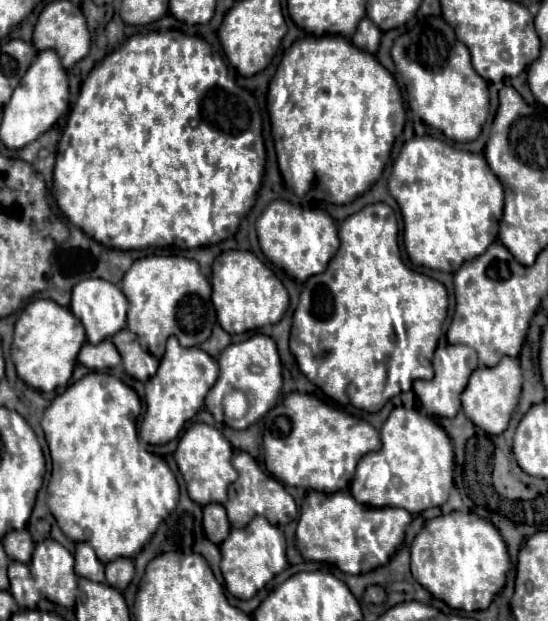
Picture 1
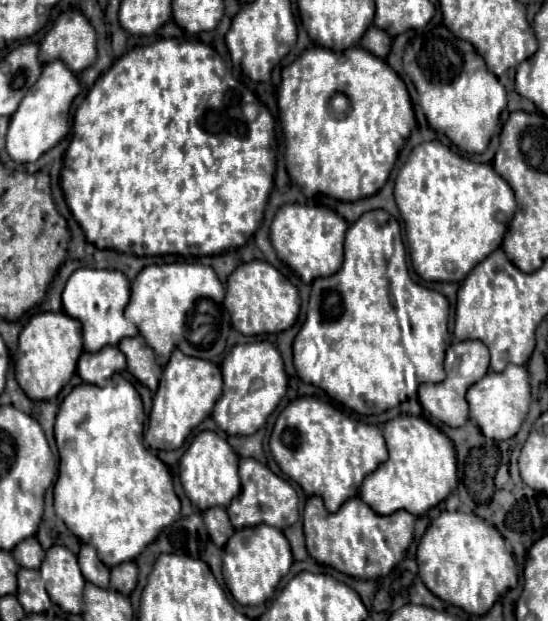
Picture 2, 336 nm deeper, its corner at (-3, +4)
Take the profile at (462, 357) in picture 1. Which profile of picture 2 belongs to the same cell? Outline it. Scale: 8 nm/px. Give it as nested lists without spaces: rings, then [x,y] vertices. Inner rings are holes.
[[[479,341],[453,343],[447,349],[447,355],[445,355],[445,373],[447,373],[445,381],[419,385],[419,403],[421,403],[421,407],[445,425],[461,427],[469,417],[469,405],[465,401],[465,393],[487,371],[489,371],[489,351],[483,343],[479,343]]]

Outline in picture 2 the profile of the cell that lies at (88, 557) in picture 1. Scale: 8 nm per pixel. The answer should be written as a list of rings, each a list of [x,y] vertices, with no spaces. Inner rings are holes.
[[[81,545],[81,551],[79,551],[79,567],[83,571],[83,577],[89,583],[95,583],[97,587],[103,587],[103,589],[109,587],[109,567],[105,567],[99,561],[97,551],[91,545]]]

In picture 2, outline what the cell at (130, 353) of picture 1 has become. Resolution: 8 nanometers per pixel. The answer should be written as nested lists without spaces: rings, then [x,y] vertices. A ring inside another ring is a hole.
[[[141,335],[131,337],[131,339],[123,339],[119,343],[119,349],[127,357],[127,369],[129,369],[129,373],[137,381],[141,381],[147,389],[155,391],[157,385],[159,385],[161,367],[155,363],[155,353],[145,343],[145,339]]]

